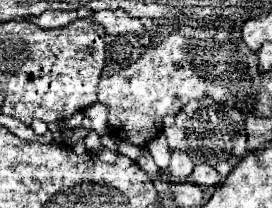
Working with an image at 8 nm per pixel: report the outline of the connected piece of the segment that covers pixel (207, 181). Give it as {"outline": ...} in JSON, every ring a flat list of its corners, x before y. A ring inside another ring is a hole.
{"outline":[[196,164,194,172,192,172,192,182,202,188,214,188,216,184,220,184,220,176,212,166]]}

